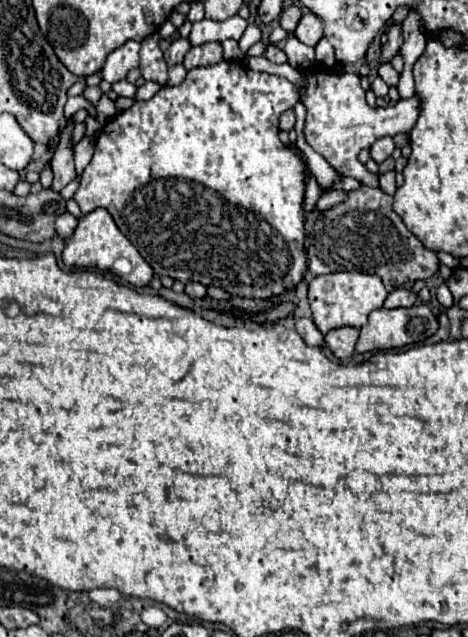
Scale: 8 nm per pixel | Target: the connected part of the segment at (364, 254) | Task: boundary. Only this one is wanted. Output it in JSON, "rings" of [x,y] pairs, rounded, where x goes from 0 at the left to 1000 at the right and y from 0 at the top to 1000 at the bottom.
{"rings":[[[769,289],[769,295],[739,301],[735,317],[684,333],[667,370],[675,399],[658,399],[658,427],[667,433],[726,424],[803,430],[829,458],[889,440],[915,440],[940,411],[923,392],[906,389],[897,377],[872,364],[855,339],[838,330],[838,314],[842,311],[812,295]]]}

